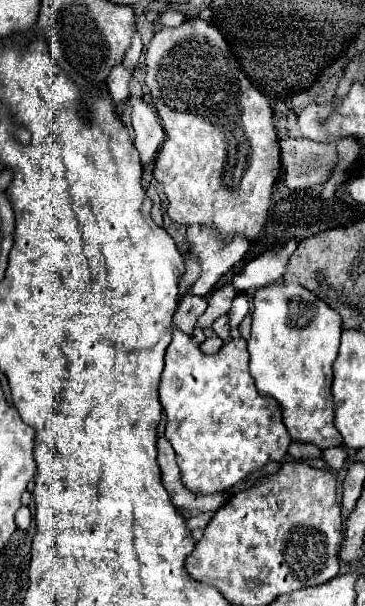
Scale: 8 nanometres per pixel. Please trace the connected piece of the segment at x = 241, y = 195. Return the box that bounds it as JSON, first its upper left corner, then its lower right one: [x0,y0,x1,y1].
[146,18,280,240]

